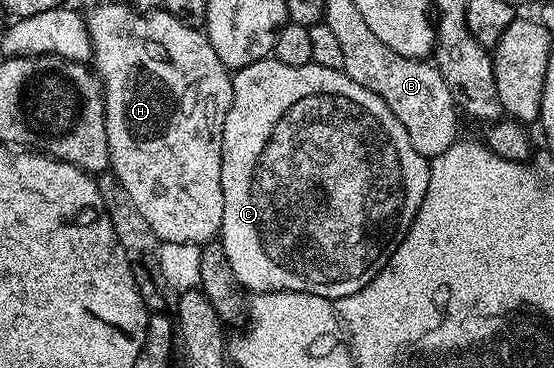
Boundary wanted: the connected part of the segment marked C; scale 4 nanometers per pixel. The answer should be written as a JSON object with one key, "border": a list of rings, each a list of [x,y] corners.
{"border":[[[265,59],[258,63],[250,63],[250,67],[235,70],[232,73],[232,102],[222,131],[222,199],[224,200],[224,206],[222,207],[222,227],[218,240],[226,251],[226,259],[230,259],[230,267],[233,269],[238,283],[252,295],[258,293],[313,293],[323,297],[345,297],[362,291],[362,287],[366,287],[374,280],[389,255],[400,246],[402,239],[408,233],[408,228],[412,226],[414,215],[418,211],[418,207],[422,207],[422,199],[426,195],[426,187],[430,183],[429,164],[429,158],[422,156],[418,151],[414,151],[414,147],[410,143],[410,135],[406,135],[406,127],[402,127],[402,123],[398,123],[394,111],[390,111],[390,107],[386,107],[386,103],[382,103],[382,99],[378,99],[378,95],[374,95],[374,91],[354,83],[354,79],[350,79],[339,69],[318,67],[313,64],[303,65],[302,67],[286,67],[286,63],[281,61]]]}

